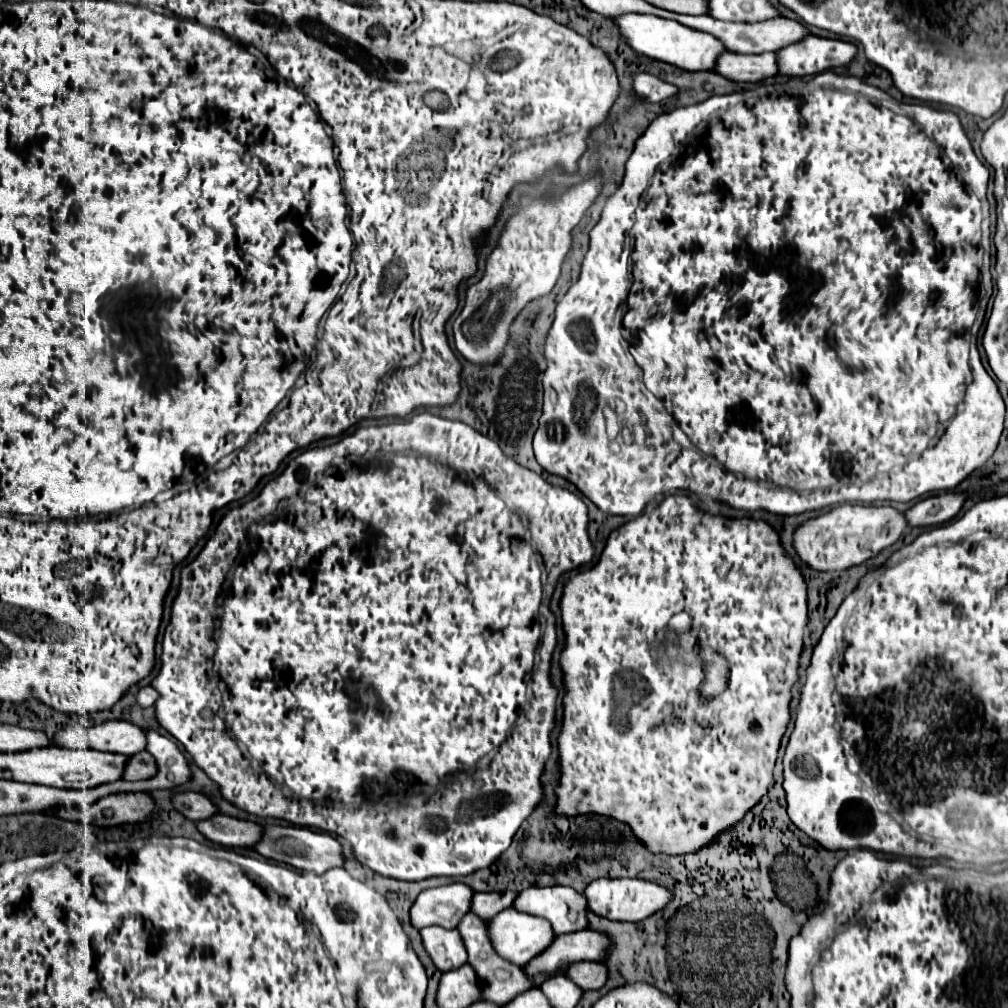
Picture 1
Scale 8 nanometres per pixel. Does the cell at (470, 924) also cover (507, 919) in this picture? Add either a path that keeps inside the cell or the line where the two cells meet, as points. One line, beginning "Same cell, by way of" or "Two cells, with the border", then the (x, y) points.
Two cells, with the border (486, 922), (487, 933), (492, 948), (501, 957), (504, 957), (504, 960), (507, 960), (508, 962), (513, 962), (516, 966), (522, 967)

